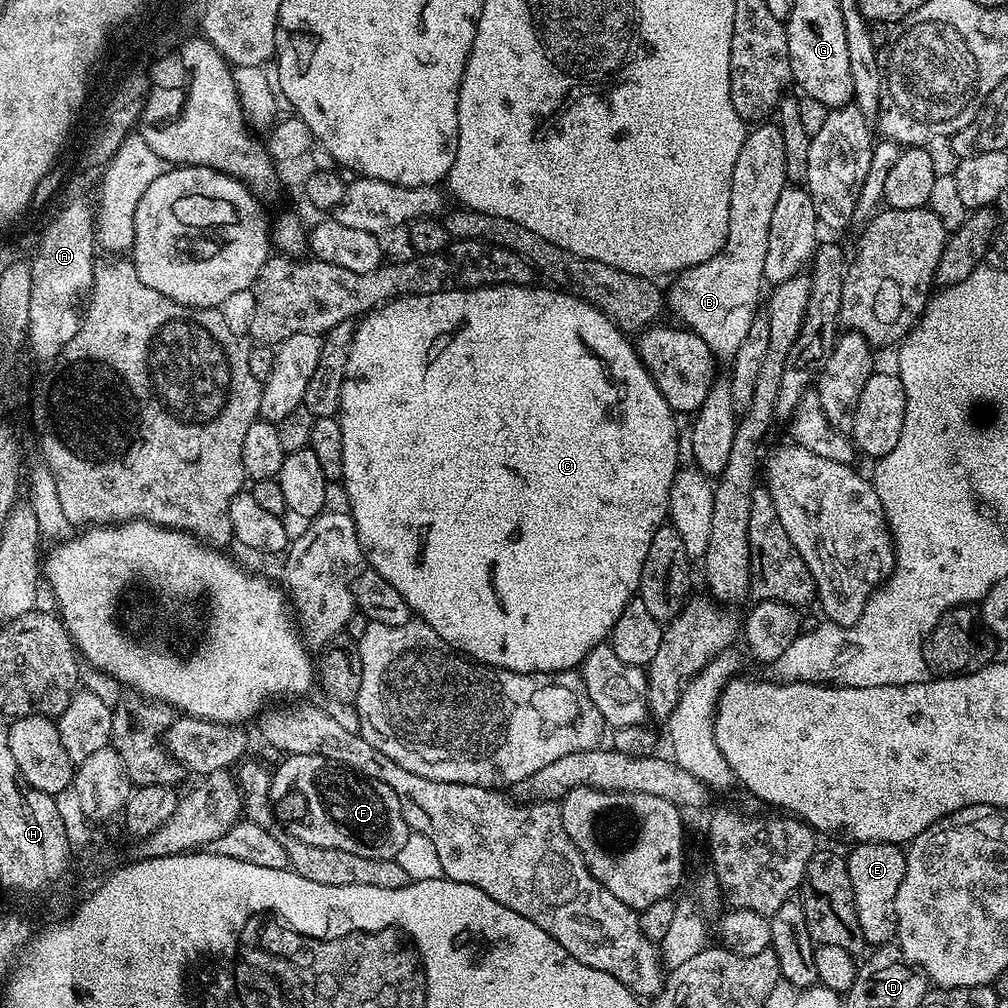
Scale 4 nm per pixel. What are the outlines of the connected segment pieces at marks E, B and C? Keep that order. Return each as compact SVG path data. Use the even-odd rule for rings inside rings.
M856 844L853 849L846 859L864 943L868 946L891 945L896 939L896 895L906 874L905 849L895 844Z
M764 122L747 133L742 142L742 150L738 154L738 162L734 162L734 174L730 186L730 222L728 223L728 237L724 248L719 254L707 259L706 262L696 264L679 273L674 284L666 294L666 304L670 312L674 312L681 325L689 331L698 334L713 356L720 360L730 360L742 346L743 339L750 332L753 318L758 314L760 292L764 287L764 270L768 239L770 238L770 218L774 215L774 205L778 202L778 194L789 183L786 154L784 153L784 139L779 127L772 122Z
M492 284L488 288L450 288L447 292L401 296L400 299L390 300L367 313L357 323L356 333L350 342L350 358L346 362L346 378L342 382L338 419L342 426L342 470L346 477L344 489L348 495L349 509L354 510L360 549L364 552L367 567L380 572L382 578L386 578L390 586L394 586L394 590L406 598L413 613L434 628L457 652L495 668L509 668L511 672L566 672L579 669L587 655L611 637L614 622L618 622L618 614L622 614L622 610L626 610L626 606L637 595L642 578L642 562L646 562L646 550L650 550L650 538L654 538L660 525L669 519L671 483L674 482L681 463L680 440L676 437L677 417L666 398L662 398L654 378L636 353L633 341L593 304L579 300L567 290L557 290L552 286L536 287L526 284Z

